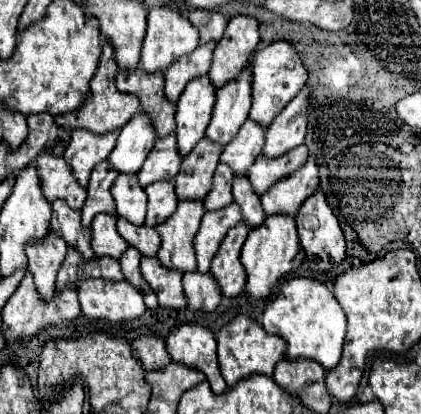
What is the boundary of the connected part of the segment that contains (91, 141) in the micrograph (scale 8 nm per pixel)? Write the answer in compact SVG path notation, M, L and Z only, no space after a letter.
M73 130L71 142L69 142L63 158L71 166L75 180L83 188L87 188L91 170L97 164L101 164L103 160L107 160L109 152L115 148L117 136L119 136L119 132L109 132L105 136L95 136L93 132L87 132L87 130Z

